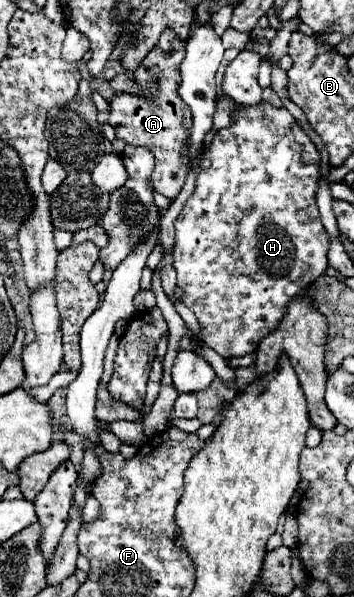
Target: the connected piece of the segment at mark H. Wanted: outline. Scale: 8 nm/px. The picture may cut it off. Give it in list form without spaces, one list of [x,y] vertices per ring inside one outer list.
[[[262,101],[256,107],[236,107],[234,115],[232,115],[232,123],[226,129],[216,131],[212,145],[204,151],[204,159],[202,159],[202,167],[200,173],[196,177],[196,189],[194,195],[186,201],[180,217],[176,219],[174,227],[176,227],[176,243],[174,243],[174,267],[178,273],[178,285],[184,289],[184,305],[194,311],[194,315],[198,317],[200,325],[202,325],[202,339],[208,347],[212,347],[216,353],[220,353],[224,359],[226,357],[244,357],[248,353],[254,353],[262,335],[266,335],[266,331],[274,329],[274,323],[278,323],[278,319],[282,319],[282,307],[286,307],[286,299],[292,299],[294,295],[302,293],[306,287],[310,287],[314,283],[314,279],[318,279],[326,267],[328,267],[328,245],[330,245],[330,237],[324,231],[320,213],[318,213],[318,205],[316,205],[316,191],[318,191],[318,179],[320,179],[320,155],[316,145],[310,141],[310,137],[302,131],[300,123],[292,117],[292,113],[286,107],[274,107],[266,101]]]

